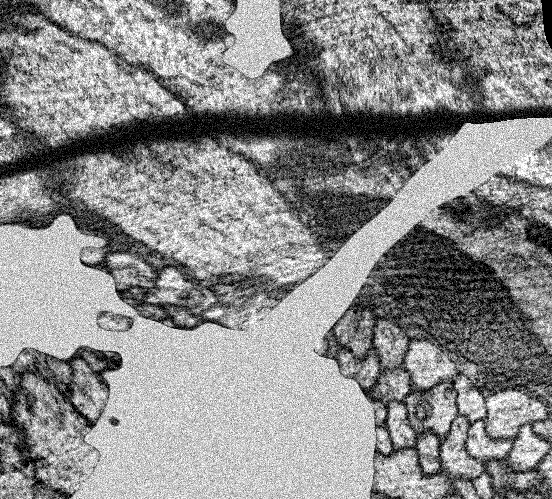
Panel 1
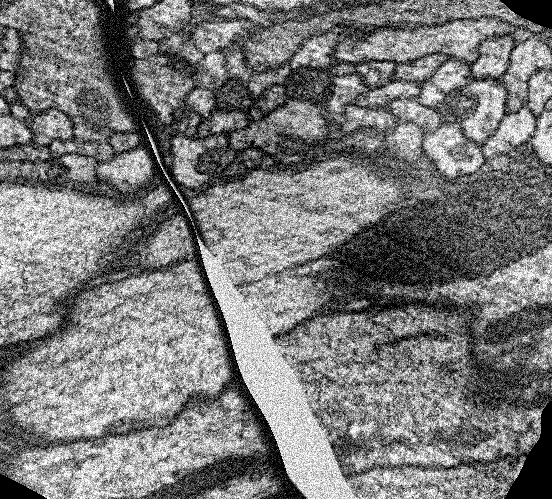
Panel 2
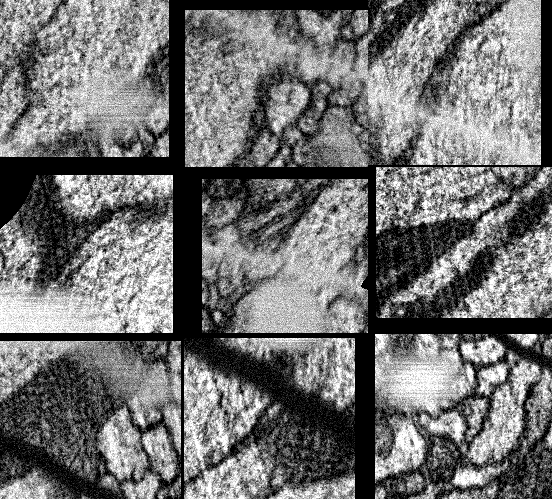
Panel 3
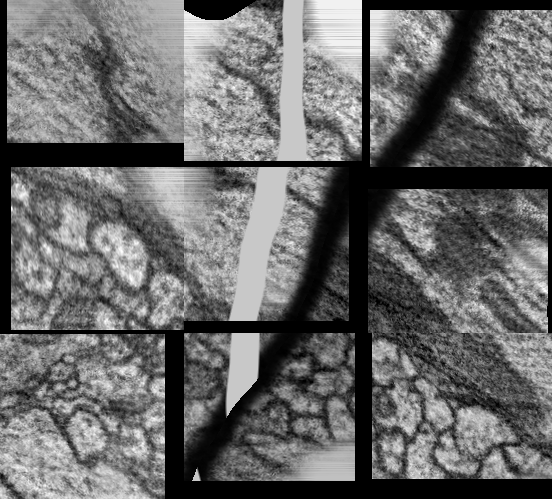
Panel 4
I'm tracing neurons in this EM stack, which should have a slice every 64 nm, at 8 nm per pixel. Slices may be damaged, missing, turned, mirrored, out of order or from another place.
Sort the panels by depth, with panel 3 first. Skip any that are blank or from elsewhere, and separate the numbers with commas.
3, 2, 4, 1

